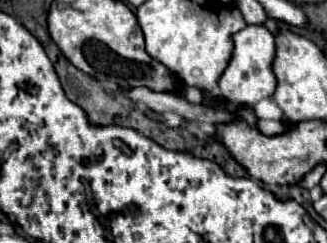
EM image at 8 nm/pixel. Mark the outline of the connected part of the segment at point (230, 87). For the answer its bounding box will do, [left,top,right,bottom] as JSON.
[220,24,276,106]

